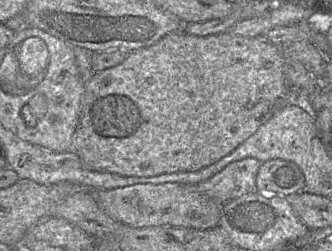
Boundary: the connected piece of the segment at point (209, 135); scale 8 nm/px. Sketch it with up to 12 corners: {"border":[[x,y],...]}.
{"border":[[172,32],[85,78],[72,152],[155,177],[296,94],[262,36]]}

